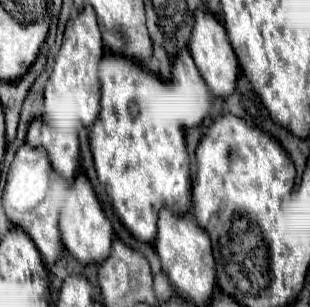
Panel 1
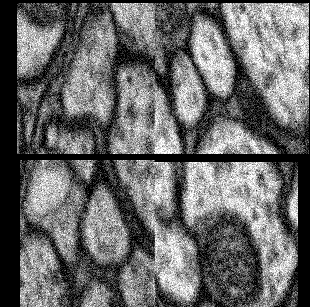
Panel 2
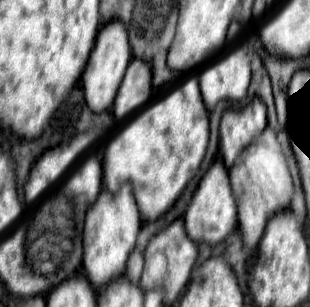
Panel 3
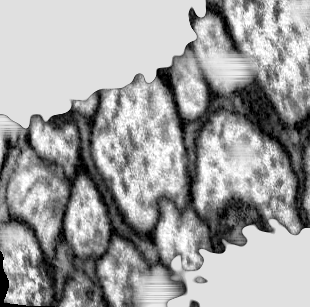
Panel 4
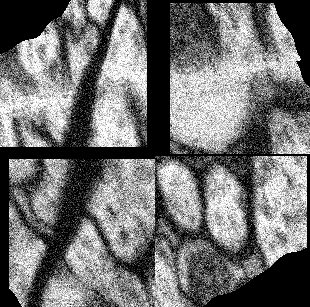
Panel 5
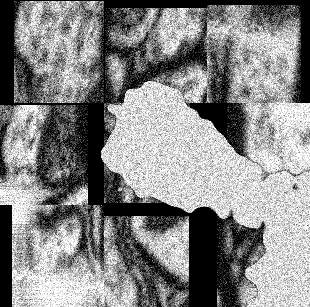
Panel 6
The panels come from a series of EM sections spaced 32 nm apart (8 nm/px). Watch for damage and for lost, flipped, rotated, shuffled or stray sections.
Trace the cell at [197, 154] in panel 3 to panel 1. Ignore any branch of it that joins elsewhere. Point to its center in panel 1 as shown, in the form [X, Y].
[140, 150]

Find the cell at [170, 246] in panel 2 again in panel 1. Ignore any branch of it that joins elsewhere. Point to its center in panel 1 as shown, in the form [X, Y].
[185, 250]

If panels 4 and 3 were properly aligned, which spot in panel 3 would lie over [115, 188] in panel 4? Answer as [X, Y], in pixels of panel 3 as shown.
[184, 176]

